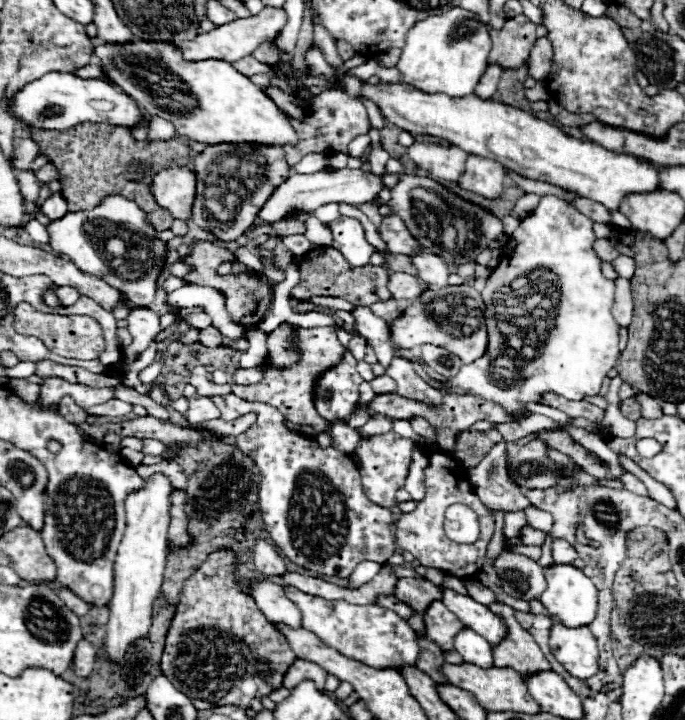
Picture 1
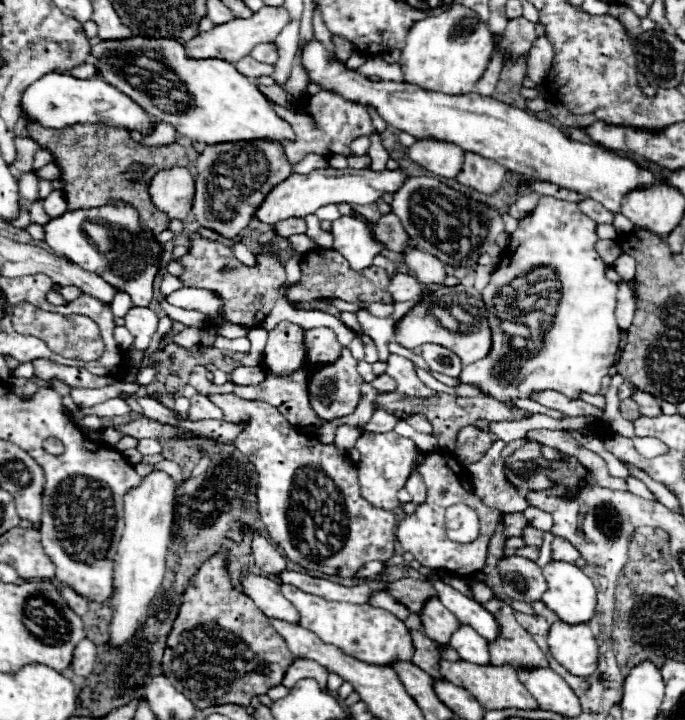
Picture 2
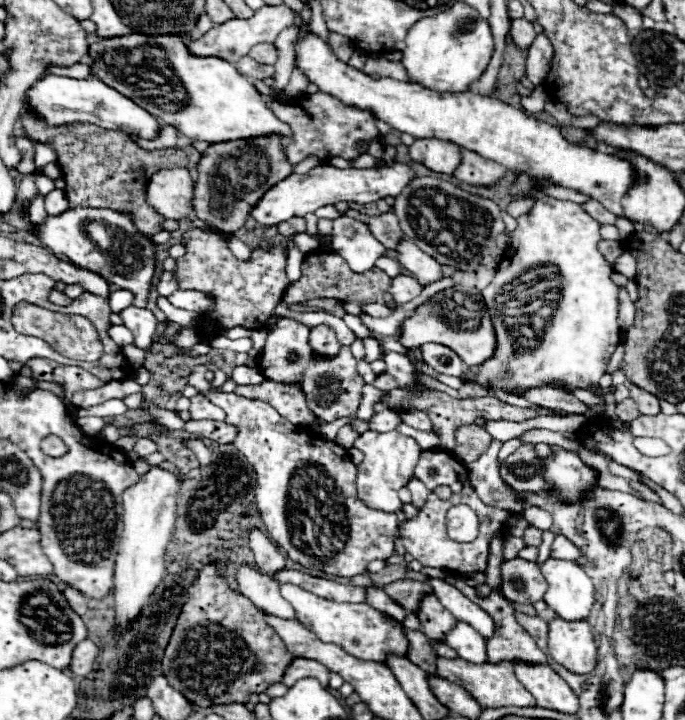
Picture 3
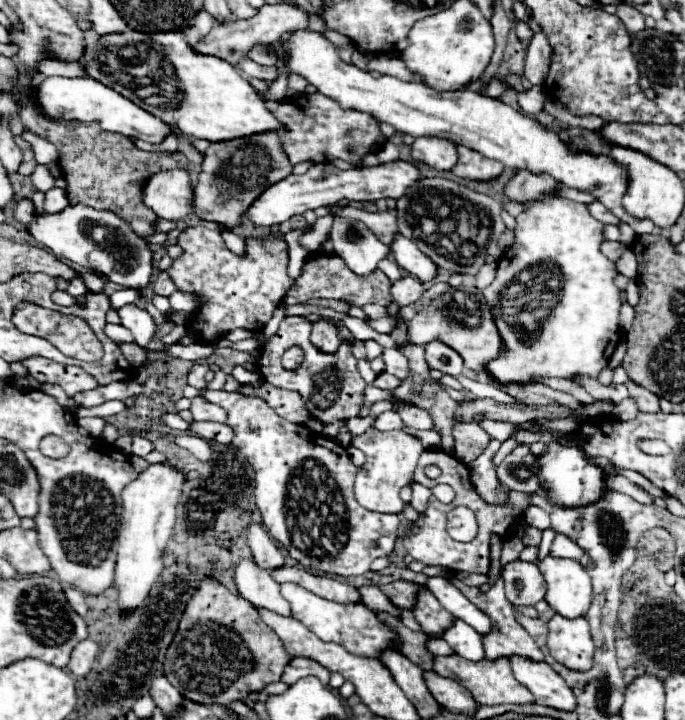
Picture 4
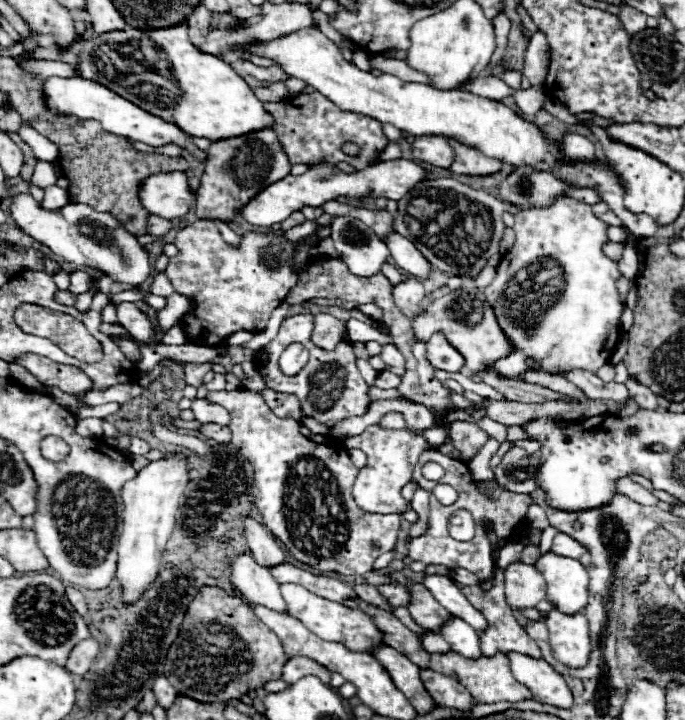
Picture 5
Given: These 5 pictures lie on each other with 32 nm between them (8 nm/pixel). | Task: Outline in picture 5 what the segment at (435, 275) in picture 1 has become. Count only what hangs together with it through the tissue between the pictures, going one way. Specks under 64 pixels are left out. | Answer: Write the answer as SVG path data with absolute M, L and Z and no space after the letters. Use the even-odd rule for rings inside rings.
M394 232L388 238L388 248L396 266L406 270L408 274L426 280L428 274L432 272L432 266L428 264L428 260L422 256L422 252L418 252L418 248L408 238Z

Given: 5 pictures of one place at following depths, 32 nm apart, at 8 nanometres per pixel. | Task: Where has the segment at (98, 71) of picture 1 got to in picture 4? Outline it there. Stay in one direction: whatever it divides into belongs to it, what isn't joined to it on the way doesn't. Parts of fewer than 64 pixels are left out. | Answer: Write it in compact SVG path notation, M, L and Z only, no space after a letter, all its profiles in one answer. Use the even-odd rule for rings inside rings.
M46 60L46 62L40 62L38 70L40 70L42 76L86 76L84 66L80 62L62 64L62 62Z

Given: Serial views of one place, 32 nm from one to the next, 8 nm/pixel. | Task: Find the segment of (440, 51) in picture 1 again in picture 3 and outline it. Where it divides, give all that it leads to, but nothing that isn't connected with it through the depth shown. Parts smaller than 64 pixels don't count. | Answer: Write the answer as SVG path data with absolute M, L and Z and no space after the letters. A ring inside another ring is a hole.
M456 2L450 10L418 20L408 36L406 48L402 50L402 64L408 72L410 82L418 82L424 88L436 92L468 92L472 84L484 74L494 52L494 38L486 20L480 14Z

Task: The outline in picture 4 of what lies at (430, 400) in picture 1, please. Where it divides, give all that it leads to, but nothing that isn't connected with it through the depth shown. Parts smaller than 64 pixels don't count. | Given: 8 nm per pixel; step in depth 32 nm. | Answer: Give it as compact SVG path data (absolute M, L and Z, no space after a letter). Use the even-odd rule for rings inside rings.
M386 348L382 352L382 360L386 362L386 372L394 374L400 378L400 382L410 374L410 366L408 366L408 360L406 356L400 352L400 350L392 350L392 348Z

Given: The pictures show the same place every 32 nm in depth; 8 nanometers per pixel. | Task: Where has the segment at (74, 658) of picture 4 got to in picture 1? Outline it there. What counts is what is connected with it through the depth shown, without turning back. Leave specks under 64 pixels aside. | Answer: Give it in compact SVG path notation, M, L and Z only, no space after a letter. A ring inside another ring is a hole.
M80 640L76 646L76 652L74 652L74 662L72 662L74 674L88 678L94 668L94 662L96 662L96 650L94 650L92 642Z

